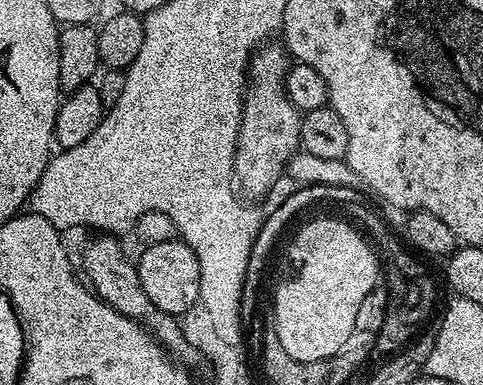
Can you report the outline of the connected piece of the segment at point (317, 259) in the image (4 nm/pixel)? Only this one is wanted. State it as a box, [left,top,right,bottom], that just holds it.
[273,218,381,362]

